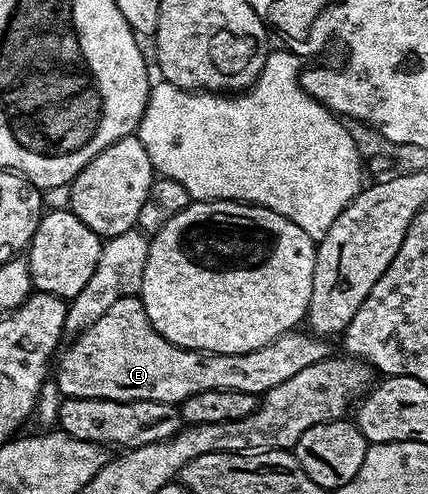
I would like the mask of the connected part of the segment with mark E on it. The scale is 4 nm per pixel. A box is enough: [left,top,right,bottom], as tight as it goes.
[54,297,330,404]

